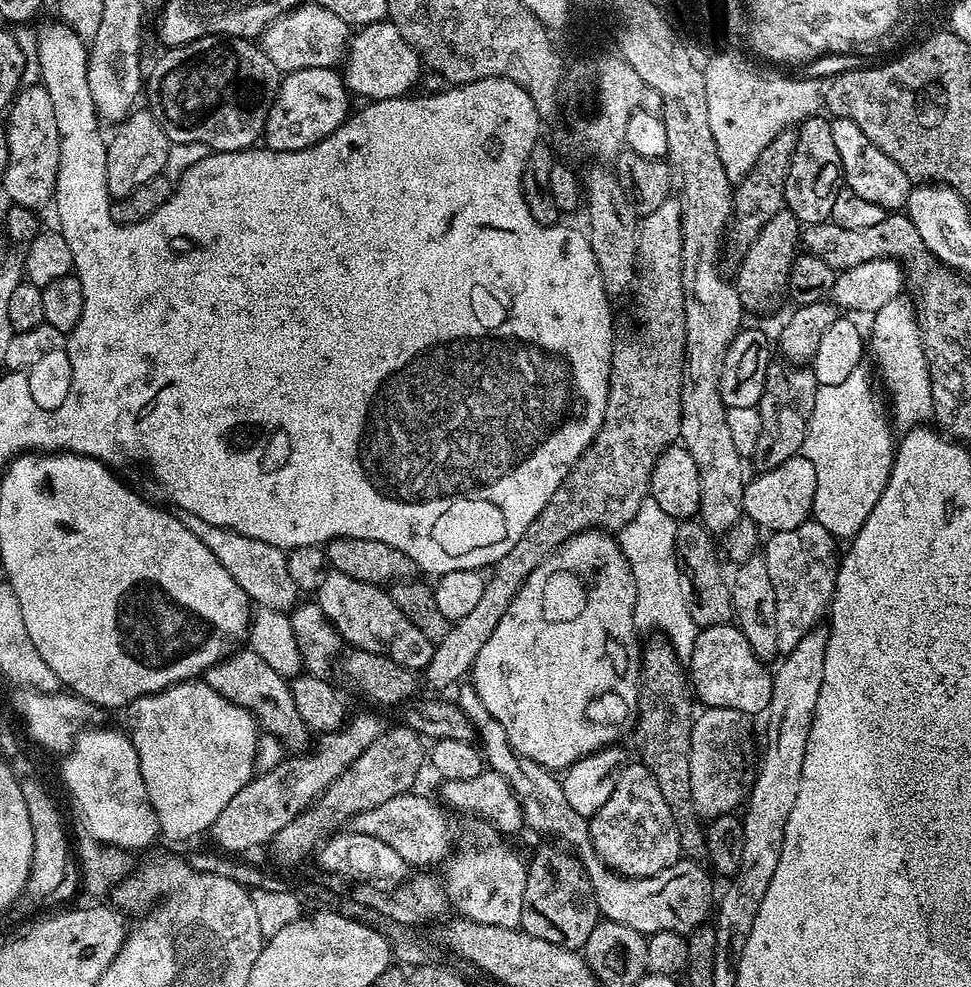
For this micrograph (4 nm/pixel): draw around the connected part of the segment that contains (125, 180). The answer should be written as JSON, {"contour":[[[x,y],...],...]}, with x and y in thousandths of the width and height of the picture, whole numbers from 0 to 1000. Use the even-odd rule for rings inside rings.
{"contour":[[[137,112],[136,117],[120,129],[124,131],[116,136],[115,143],[110,143],[105,181],[112,200],[132,199],[138,193],[142,193],[146,184],[154,184],[154,180],[166,177],[171,168],[171,156],[175,145],[173,137],[158,120],[156,112],[144,112]]]}

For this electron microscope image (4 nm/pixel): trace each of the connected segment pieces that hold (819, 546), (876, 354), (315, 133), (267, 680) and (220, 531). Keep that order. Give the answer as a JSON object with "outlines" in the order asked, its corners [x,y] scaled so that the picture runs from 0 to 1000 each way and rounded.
{"outlines":[[[[835,525],[826,533],[818,533],[818,537],[796,539],[790,545],[791,552],[786,552],[785,562],[797,594],[799,656],[809,663],[848,629],[844,628],[848,624],[850,627],[861,597],[861,579],[865,575],[866,564],[863,559],[861,563],[861,544]]],[[[925,299],[920,305],[904,314],[897,321],[896,361],[906,372],[904,385],[909,396],[919,400],[917,405],[917,426],[920,431],[943,432],[960,421],[960,388],[958,375],[952,358],[952,348],[947,341],[947,327],[943,325],[943,314],[938,303]]],[[[312,69],[296,74],[274,120],[271,145],[284,154],[302,154],[327,145],[358,121],[358,101],[360,94],[351,76],[341,69]]],[[[244,659],[232,669],[226,669],[220,675],[213,677],[208,688],[217,695],[223,705],[233,707],[255,720],[275,745],[287,748],[294,759],[305,764],[316,759],[313,757],[317,754],[319,740],[315,732],[311,732],[307,715],[303,715],[303,703],[298,690],[286,684],[271,667],[266,667],[264,661]]],[[[185,519],[184,525],[187,533],[192,533],[192,537],[196,537],[196,541],[200,541],[200,545],[204,545],[204,549],[209,549],[212,557],[216,557],[216,561],[220,561],[220,565],[225,565],[225,569],[233,573],[237,586],[241,586],[241,590],[249,594],[261,613],[290,621],[305,616],[307,597],[303,586],[299,586],[294,556],[278,549],[270,549],[251,539],[241,539],[237,535],[221,535],[216,533],[216,529],[208,529],[208,525],[195,519]]]]}

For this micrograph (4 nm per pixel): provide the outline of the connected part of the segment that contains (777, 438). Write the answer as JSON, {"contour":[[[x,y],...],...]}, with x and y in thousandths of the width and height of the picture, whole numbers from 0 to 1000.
{"contour":[[[805,365],[800,366],[796,366],[791,370],[789,391],[786,392],[785,403],[780,409],[782,424],[785,426],[785,435],[777,454],[774,468],[779,470],[779,476],[783,478],[800,474],[805,468],[812,467],[816,462],[823,461],[827,457],[830,432],[833,430],[834,419],[837,418],[838,403],[841,402],[843,393],[835,372],[817,370]]]}

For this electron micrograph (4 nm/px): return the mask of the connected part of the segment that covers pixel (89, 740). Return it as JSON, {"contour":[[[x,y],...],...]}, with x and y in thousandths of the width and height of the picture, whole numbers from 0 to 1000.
{"contour":[[[91,736],[87,741],[79,746],[74,753],[74,759],[65,767],[66,775],[63,776],[62,782],[66,785],[66,794],[70,797],[70,802],[74,805],[74,815],[78,818],[78,823],[82,826],[82,831],[87,834],[85,842],[95,846],[103,854],[112,855],[114,858],[119,858],[129,861],[137,861],[136,859],[148,859],[151,855],[157,855],[163,851],[165,847],[165,834],[159,825],[159,817],[154,817],[154,809],[150,804],[150,792],[146,792],[146,780],[142,772],[142,764],[136,755],[136,749],[132,747],[131,741],[119,738],[99,738],[103,736]]]}

